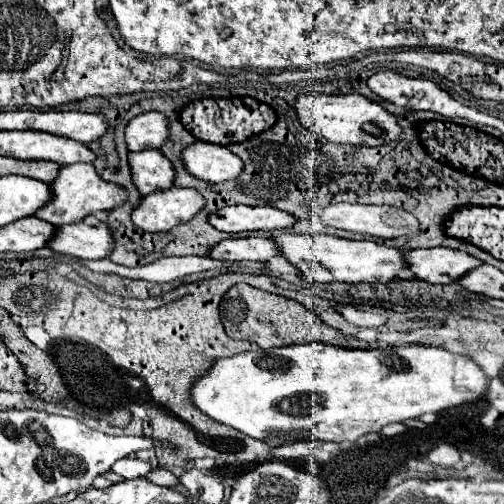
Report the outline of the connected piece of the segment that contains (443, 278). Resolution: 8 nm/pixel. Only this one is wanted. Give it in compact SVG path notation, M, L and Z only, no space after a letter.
M451 248L405 250L405 260L407 270L411 270L417 280L431 284L451 284L481 264L467 252Z

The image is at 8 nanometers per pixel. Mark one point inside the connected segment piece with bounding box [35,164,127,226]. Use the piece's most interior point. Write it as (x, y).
(77, 192)

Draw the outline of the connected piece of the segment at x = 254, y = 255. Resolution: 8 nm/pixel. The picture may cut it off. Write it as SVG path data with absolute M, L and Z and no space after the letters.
M229 238L215 244L215 248L211 248L207 256L215 260L229 260L229 262L235 262L235 260L265 262L277 256L277 246L269 238Z

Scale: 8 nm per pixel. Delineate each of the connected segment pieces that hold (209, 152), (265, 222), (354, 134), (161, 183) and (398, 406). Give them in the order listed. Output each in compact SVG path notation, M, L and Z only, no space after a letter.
M201 140L183 148L181 160L191 176L211 184L233 180L243 172L243 162L227 146L217 146Z
M225 206L209 214L209 222L221 232L247 232L247 230L275 230L295 222L287 212L271 206Z
M301 94L295 100L295 110L299 122L309 132L327 138L329 142L353 146L381 146L397 140L401 134L395 116L361 94Z
M159 150L129 152L129 168L131 180L143 196L173 186L173 166Z
M311 342L311 344L301 344L301 346L283 346L283 348L273 348L273 350L249 350L249 352L235 354L235 356L231 356L231 358L219 358L219 360L215 360L215 362L213 362L213 366L207 370L207 374L203 374L201 378L197 378L197 380L195 380L195 384L191 386L191 402L195 404L195 408L199 408L199 410L201 410L203 414L207 414L209 418L213 418L213 420L217 420L217 422L221 422L221 424L227 424L227 426L231 426L231 428L235 428L235 430L243 432L245 436L251 436L251 438L255 438L255 440L263 440L265 444L269 444L269 446L273 446L273 448L283 446L285 442L317 438L317 440L327 440L327 442L335 442L335 444L339 444L339 451L344 452L347 449L347 445L350 444L350 441L355 442L357 439L359 441L358 448L363 448L363 441L364 448L365 446L369 446L369 444L372 444L372 434L380 434L369 432L379 432L383 426L387 426L387 424L391 424L391 422L403 422L403 420L407 420L407 418L417 418L417 416L421 416L421 414L425 414L425 412L441 412L441 410L447 410L447 408L453 408L453 406L465 404L465 402L475 402L475 400L479 400L481 396L485 396L485 392L487 392L487 376L483 374L483 370L481 370L481 368L479 368L471 358L467 358L467 356L459 356L459 354L451 354L451 352L443 350L443 348L433 348L433 346L391 346L391 348L379 348L379 350L347 350L347 348L337 348L337 346L329 346L329 344L323 344L323 342Z

